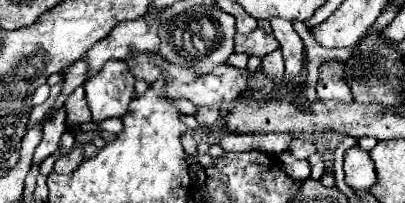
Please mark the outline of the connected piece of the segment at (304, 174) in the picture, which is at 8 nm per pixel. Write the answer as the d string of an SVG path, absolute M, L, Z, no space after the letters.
M288 151L280 155L280 163L282 163L284 171L286 171L292 179L308 179L308 177L310 177L310 163L308 163L308 161L298 161L298 159L292 157Z

